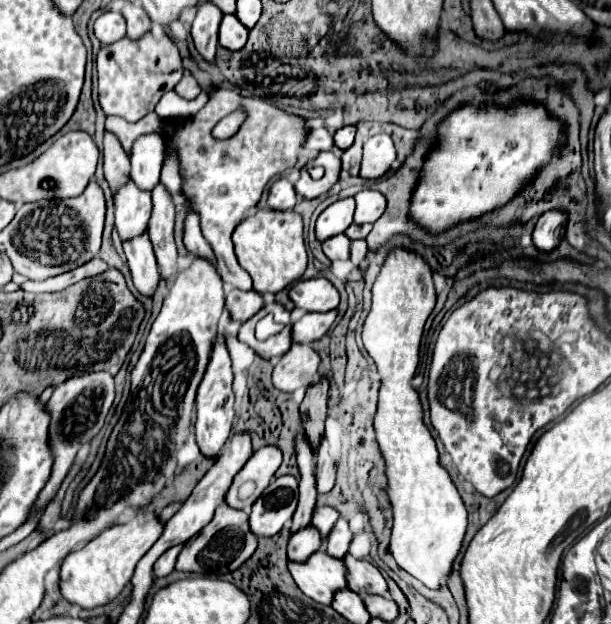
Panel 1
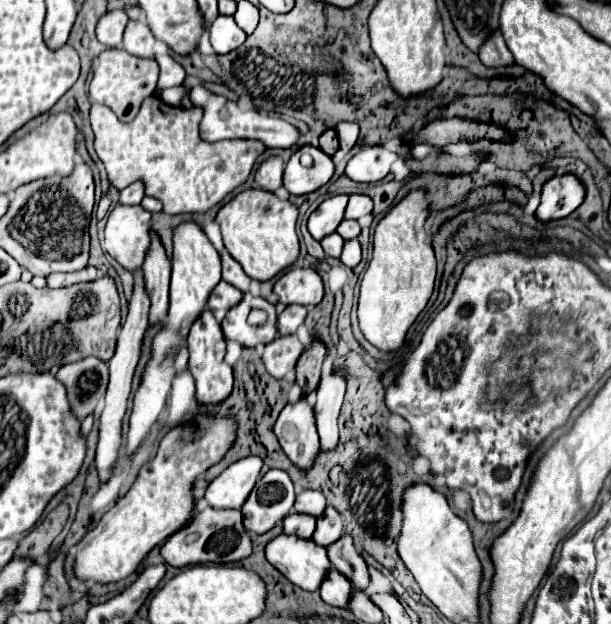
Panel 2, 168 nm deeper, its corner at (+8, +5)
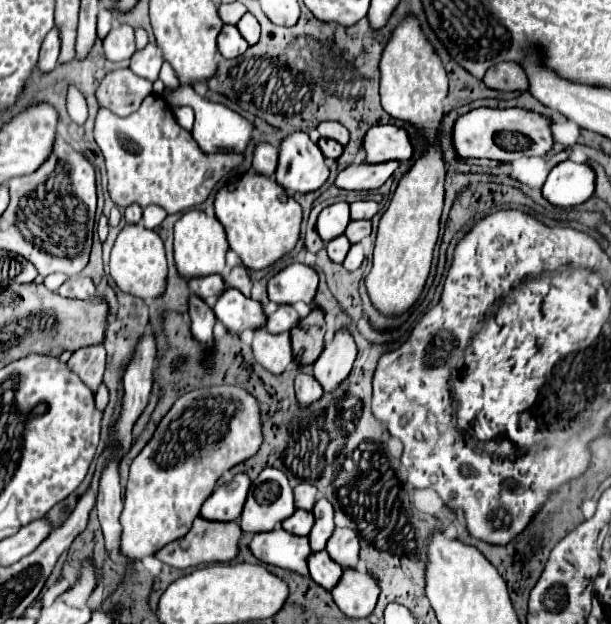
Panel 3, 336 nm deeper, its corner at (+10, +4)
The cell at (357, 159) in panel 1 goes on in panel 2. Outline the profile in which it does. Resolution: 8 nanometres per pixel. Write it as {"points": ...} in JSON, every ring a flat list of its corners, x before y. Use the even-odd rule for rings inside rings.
{"points":[[340,122,334,130,340,140,340,150,350,152,358,140,358,126,354,122]]}

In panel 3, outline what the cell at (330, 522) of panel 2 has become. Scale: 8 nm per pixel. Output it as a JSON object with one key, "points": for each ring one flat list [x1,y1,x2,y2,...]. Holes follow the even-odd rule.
{"points":[[318,499,312,513,316,517,316,523,314,523,314,527,312,527,310,535,308,535,310,547,314,551,322,551,326,547,328,539,334,533,334,509,332,509,332,503,326,501,326,499]]}

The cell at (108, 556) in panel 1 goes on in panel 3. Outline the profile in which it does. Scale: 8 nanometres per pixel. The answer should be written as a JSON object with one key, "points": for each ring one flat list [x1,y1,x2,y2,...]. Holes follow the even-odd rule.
{"points":[[216,385,182,395,174,403,174,407,162,417,154,437,130,465,130,479,124,493,124,509,120,515,120,551,130,561,140,561,142,557,154,555,164,545,186,535,190,531,192,521,200,515,200,507,212,493,222,471,228,471,240,461,252,457,258,451,260,443,260,409,256,399,244,389]]}

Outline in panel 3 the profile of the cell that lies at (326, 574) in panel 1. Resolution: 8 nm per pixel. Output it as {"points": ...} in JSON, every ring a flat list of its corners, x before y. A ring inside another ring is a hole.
{"points":[[278,527,270,533,254,535,254,539,250,541,250,549,262,563,290,569,302,577,310,577,306,565,312,553,308,537,298,537]]}

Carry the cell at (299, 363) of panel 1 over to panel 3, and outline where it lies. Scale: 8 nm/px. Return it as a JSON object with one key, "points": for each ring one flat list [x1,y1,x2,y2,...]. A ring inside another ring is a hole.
{"points":[[258,329,254,331,252,349,254,349,254,359,274,375,282,373,294,359,292,345,290,345,290,333,272,335,266,329]]}

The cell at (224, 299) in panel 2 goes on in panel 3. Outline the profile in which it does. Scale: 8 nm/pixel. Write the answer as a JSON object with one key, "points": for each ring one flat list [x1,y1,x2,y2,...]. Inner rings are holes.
{"points":[[210,275,210,277,198,277,198,279,190,279,188,287,194,295,208,299,208,297,220,297,226,291,226,285,222,281,220,275]]}

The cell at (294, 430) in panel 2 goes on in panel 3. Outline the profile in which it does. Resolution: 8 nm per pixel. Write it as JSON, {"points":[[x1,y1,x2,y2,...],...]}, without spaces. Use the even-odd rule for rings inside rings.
{"points":[[304,367,298,373,298,377,296,377,296,399,298,399,298,407,300,409,308,409,316,401,320,401,322,393,324,391,322,391,320,383,312,377,312,369,310,367]]}

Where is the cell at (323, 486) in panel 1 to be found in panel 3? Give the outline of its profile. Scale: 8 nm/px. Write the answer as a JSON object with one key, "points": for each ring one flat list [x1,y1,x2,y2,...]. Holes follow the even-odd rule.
{"points":[[338,331,334,341,324,347,318,361,312,365,316,381,322,385,324,393,336,391,344,379,350,375,352,363,356,359,356,343,348,331]]}

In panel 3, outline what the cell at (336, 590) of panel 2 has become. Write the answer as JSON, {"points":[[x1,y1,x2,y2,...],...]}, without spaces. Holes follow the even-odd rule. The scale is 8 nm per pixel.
{"points":[[326,551,312,553,308,559,308,567,310,577,326,591,332,591,338,585,338,579,342,577,342,567,338,567,338,563,334,563]]}

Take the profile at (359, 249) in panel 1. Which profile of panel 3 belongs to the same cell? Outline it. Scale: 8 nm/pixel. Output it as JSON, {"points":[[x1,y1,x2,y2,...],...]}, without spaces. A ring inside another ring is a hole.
{"points":[[356,243,356,245,350,247,350,251,348,251,348,255,346,255,346,259,344,259,342,265,348,271,356,271,362,265,362,261,364,261,364,249,362,249,360,243]]}

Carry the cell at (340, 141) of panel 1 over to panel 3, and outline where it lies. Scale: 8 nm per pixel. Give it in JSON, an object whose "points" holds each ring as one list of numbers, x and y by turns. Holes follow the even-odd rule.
{"points":[[322,137,318,141,318,147,322,149,324,157,328,157,328,159,338,159,342,155,342,145,338,141,334,141,334,139,324,139]]}

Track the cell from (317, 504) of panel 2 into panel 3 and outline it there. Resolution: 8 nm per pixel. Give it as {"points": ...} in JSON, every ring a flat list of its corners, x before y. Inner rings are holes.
{"points":[[300,483,294,487,294,503,296,509,304,509,304,511,312,511,312,507,316,505,316,487,310,483]]}

